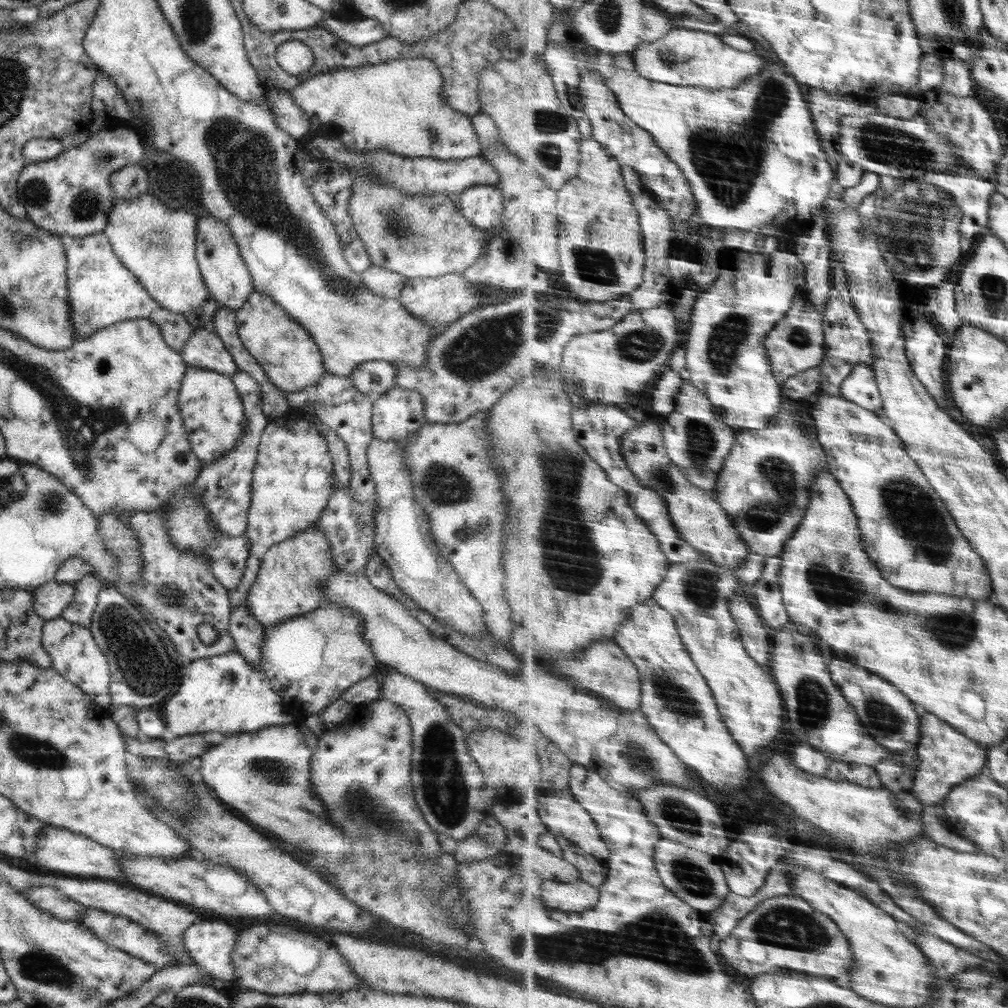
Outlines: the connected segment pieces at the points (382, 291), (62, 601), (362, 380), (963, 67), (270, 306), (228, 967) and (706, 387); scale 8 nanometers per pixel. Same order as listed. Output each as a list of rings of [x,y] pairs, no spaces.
[[[370,265],[360,273],[364,286],[380,298],[397,299],[409,279],[384,267]]]
[[[56,578],[31,590],[34,598],[34,610],[45,621],[60,617],[62,611],[74,598],[72,583],[56,583]]]
[[[374,360],[356,366],[350,378],[359,392],[376,397],[395,387],[398,374],[390,361]]]
[[[941,53],[946,63],[946,78],[940,89],[959,97],[969,97],[974,94],[974,89],[979,84],[973,74],[973,68],[961,58],[952,54]]]
[[[252,291],[242,308],[236,311],[236,325],[242,344],[246,350],[254,356],[254,359],[263,366],[270,381],[282,392],[301,392],[307,386],[315,385],[316,382],[325,374],[320,347],[310,336],[308,330],[304,329],[298,321],[294,321],[270,295],[260,291]]]
[[[209,918],[189,926],[183,945],[196,965],[206,970],[219,984],[234,981],[234,964],[230,953],[236,947],[237,931],[222,920]]]
[[[727,249],[720,257],[723,268],[733,267],[736,270],[724,270],[720,280],[709,290],[704,290],[698,296],[692,329],[690,330],[687,351],[687,368],[690,374],[688,381],[702,390],[717,407],[720,420],[740,431],[758,431],[769,428],[772,419],[782,412],[786,400],[782,383],[773,372],[766,339],[770,332],[778,326],[791,311],[796,300],[796,294],[801,287],[807,286],[807,266],[798,256],[786,250],[775,253],[748,252],[741,249]]]

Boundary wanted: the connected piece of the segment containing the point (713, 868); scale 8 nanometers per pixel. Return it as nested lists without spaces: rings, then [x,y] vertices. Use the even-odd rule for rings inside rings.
[[[662,840],[658,844],[658,870],[662,872],[662,878],[666,880],[666,886],[678,896],[682,897],[687,904],[696,908],[700,912],[712,912],[716,908],[721,908],[732,892],[724,874],[724,868],[716,862],[714,856],[700,852],[696,848],[688,848],[676,840]]]

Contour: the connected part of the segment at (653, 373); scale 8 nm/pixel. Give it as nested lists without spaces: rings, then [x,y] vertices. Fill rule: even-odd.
[[[668,299],[658,307],[634,310],[610,330],[580,334],[571,340],[564,352],[561,373],[566,378],[572,403],[578,407],[594,403],[616,406],[635,400],[634,394],[648,395],[648,384],[655,385],[668,358],[672,358],[684,339],[676,304],[678,300]]]

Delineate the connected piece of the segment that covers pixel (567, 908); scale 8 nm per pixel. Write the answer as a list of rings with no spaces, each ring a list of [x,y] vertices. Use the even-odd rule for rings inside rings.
[[[543,878],[542,891],[545,904],[564,912],[582,912],[595,908],[602,898],[601,888],[583,880],[574,883]]]

